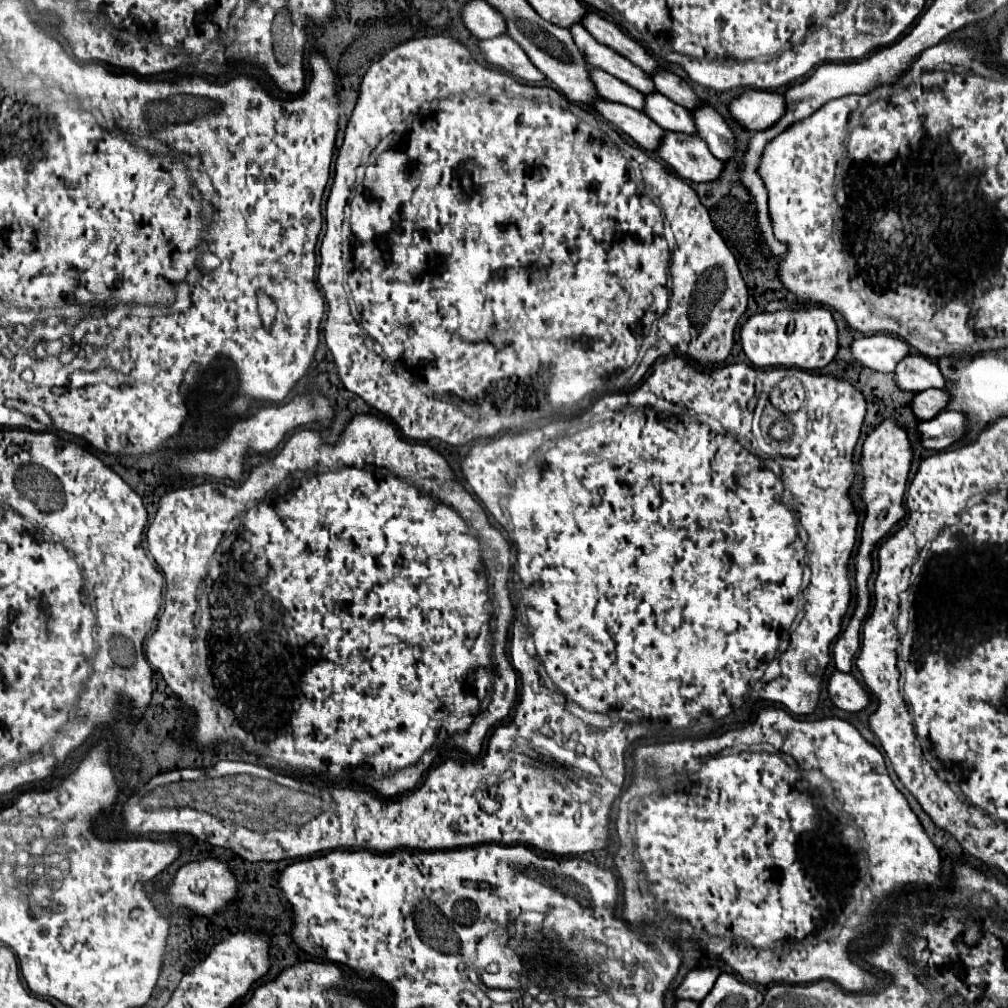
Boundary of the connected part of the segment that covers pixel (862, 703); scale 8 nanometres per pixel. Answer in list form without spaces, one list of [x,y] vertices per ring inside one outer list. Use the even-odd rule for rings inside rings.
[[[834,670],[828,678],[828,694],[834,706],[848,710],[848,712],[860,712],[868,704],[868,694],[864,688],[846,672]]]

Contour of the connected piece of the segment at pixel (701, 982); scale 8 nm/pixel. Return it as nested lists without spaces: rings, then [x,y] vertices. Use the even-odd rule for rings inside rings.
[[[702,968],[702,970],[692,970],[686,974],[682,984],[676,988],[676,998],[678,1000],[694,1000],[702,1002],[704,996],[712,990],[720,970],[718,968]]]

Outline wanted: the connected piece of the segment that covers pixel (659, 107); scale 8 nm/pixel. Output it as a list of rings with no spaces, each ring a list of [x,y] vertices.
[[[660,92],[644,96],[644,112],[664,130],[696,134],[696,126],[692,122],[690,112],[684,106],[678,106],[670,98],[662,96]]]

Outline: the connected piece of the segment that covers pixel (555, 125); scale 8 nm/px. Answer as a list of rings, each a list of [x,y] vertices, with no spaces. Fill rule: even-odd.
[[[430,36],[430,38],[416,38],[416,40],[408,40],[406,44],[400,44],[396,48],[392,48],[388,54],[384,54],[378,62],[374,62],[362,84],[360,84],[360,96],[358,96],[358,102],[356,102],[356,108],[352,112],[352,118],[346,126],[344,141],[342,148],[338,150],[338,158],[336,158],[336,174],[334,174],[334,181],[332,182],[332,188],[330,188],[330,194],[328,196],[328,202],[326,202],[326,234],[324,234],[324,240],[322,240],[322,246],[320,246],[320,256],[322,256],[322,264],[320,264],[320,272],[318,272],[318,284],[320,288],[324,290],[324,298],[328,302],[328,320],[326,320],[326,328],[324,328],[324,338],[326,338],[326,344],[334,356],[334,362],[336,362],[336,368],[338,368],[338,376],[342,380],[342,384],[346,386],[346,390],[358,394],[370,408],[376,408],[378,412],[386,414],[396,426],[398,430],[406,436],[406,438],[412,438],[412,440],[442,440],[446,444],[452,444],[452,446],[462,446],[462,444],[468,444],[468,442],[474,442],[474,440],[480,440],[480,438],[494,438],[496,434],[500,432],[510,432],[510,430],[524,430],[526,426],[530,424],[536,424],[540,420],[546,420],[546,418],[552,418],[552,416],[558,416],[558,414],[564,414],[568,410],[572,410],[572,406],[576,404],[584,404],[586,396],[596,396],[596,394],[604,394],[604,392],[610,392],[608,390],[608,382],[610,378],[612,380],[618,380],[618,378],[624,378],[624,388],[628,384],[628,376],[626,372],[634,366],[638,354],[640,354],[640,348],[642,348],[642,340],[644,340],[644,330],[648,330],[648,326],[654,324],[654,330],[656,330],[656,336],[654,336],[654,342],[652,346],[644,352],[638,368],[636,368],[636,374],[632,374],[632,382],[638,382],[646,372],[648,368],[660,358],[660,356],[666,356],[666,354],[676,354],[676,356],[686,356],[694,362],[698,362],[700,366],[706,366],[706,368],[712,368],[716,364],[722,364],[730,352],[732,352],[732,346],[734,346],[734,330],[736,330],[736,324],[740,320],[740,316],[746,312],[746,304],[748,304],[748,290],[746,290],[746,282],[742,280],[742,274],[740,274],[740,268],[738,268],[738,262],[734,258],[734,254],[730,252],[730,248],[726,246],[724,238],[716,232],[712,220],[710,220],[710,214],[706,210],[706,206],[700,202],[696,190],[692,186],[688,186],[682,178],[670,174],[660,162],[656,162],[654,158],[650,158],[644,150],[640,148],[634,148],[630,144],[624,144],[620,134],[614,132],[606,122],[602,120],[596,120],[590,112],[578,108],[576,104],[570,104],[564,96],[560,96],[554,88],[550,86],[538,86],[528,83],[520,82],[519,80],[514,80],[511,74],[508,74],[502,70],[492,68],[484,64],[478,64],[472,54],[466,50],[466,46],[462,46],[460,42],[456,42],[454,38],[450,36]],[[624,152],[628,152],[642,168],[641,172],[634,172],[632,170],[632,158],[626,158]],[[360,166],[364,166],[364,176],[362,180],[358,182],[358,170]],[[644,180],[652,186],[652,192],[654,196],[660,198],[660,204],[662,204],[662,210],[664,210],[664,216],[666,220],[672,224],[672,230],[674,230],[674,236],[676,236],[676,248],[672,252],[672,264],[670,264],[670,248],[662,236],[662,210],[654,204],[649,195],[648,187],[643,181]],[[514,190],[518,190],[518,206],[514,206]],[[612,222],[616,222],[618,226],[626,226],[628,230],[622,232],[622,236],[612,236],[608,238],[604,226],[610,226]],[[668,276],[672,276],[672,296],[668,292]],[[346,290],[350,290],[350,296],[353,300],[353,309],[356,312],[358,322],[356,318],[350,318],[350,306],[346,306]]]

